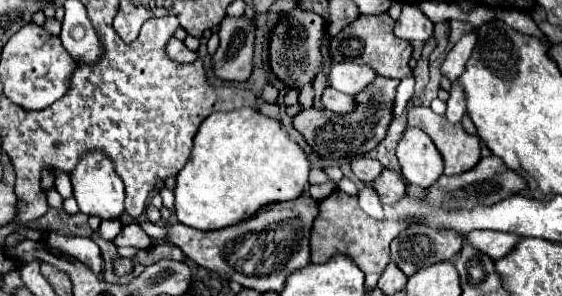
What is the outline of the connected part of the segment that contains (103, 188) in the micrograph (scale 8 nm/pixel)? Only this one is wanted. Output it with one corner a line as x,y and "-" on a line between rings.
86,153
82,161
74,167
74,173
70,173
74,199
82,213
86,215
98,215
100,219
118,219
124,213
124,185
118,177
114,163
106,153

